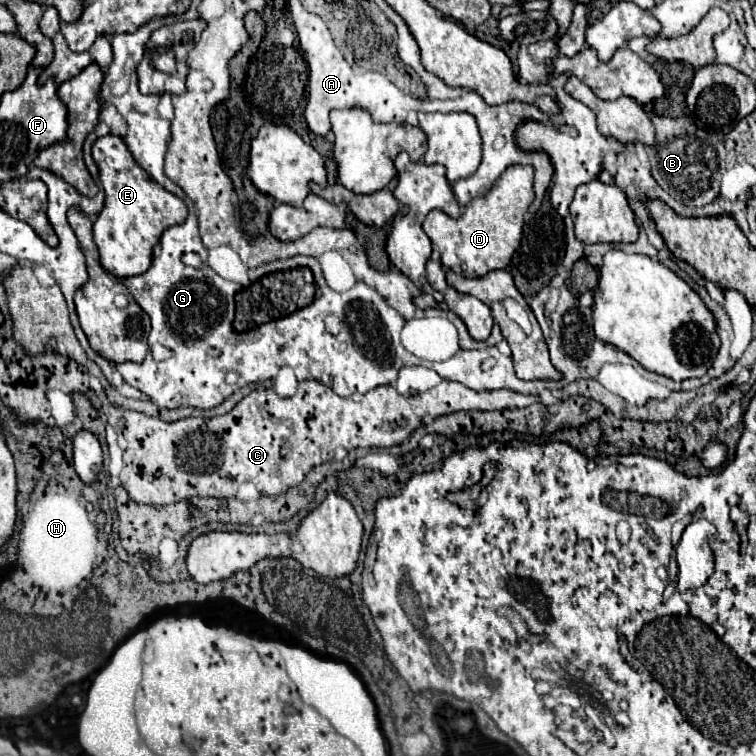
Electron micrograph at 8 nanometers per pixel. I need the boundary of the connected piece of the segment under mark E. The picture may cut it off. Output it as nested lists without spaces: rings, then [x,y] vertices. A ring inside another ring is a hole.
[[[107,134],[93,146],[93,158],[101,172],[105,190],[105,206],[93,222],[93,238],[99,248],[103,268],[115,278],[131,278],[143,274],[151,266],[153,246],[163,232],[187,218],[185,202],[157,184],[133,158],[121,136]]]

